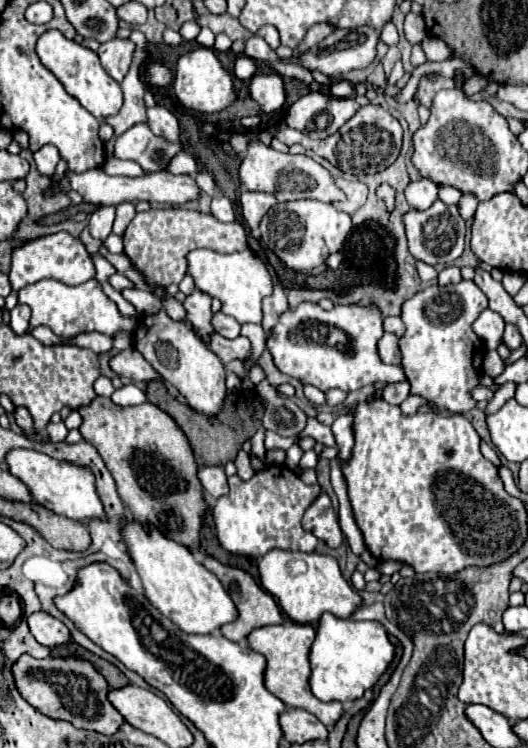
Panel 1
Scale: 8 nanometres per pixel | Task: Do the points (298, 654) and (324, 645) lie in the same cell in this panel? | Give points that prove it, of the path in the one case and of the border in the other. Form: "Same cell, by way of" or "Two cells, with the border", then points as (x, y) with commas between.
Two cells, with the border (317, 626), (316, 636), (314, 637), (309, 656), (311, 663), (310, 687), (313, 694), (319, 700), (328, 703), (332, 701), (342, 703)

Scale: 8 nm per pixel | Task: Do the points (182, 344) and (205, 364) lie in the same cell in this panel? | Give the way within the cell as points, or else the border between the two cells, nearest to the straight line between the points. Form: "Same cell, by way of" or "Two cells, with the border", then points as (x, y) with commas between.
Same cell, by way of (191, 355)

